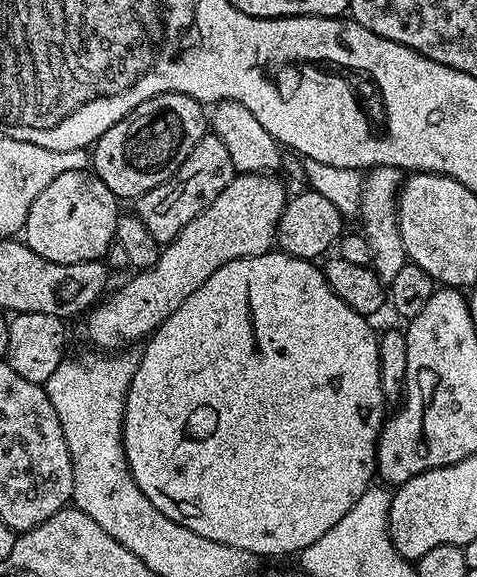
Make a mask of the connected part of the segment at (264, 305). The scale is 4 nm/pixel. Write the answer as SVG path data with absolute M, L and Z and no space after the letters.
M271 251L264 255L232 259L228 263L224 263L224 267L212 271L212 275L208 275L208 280L204 282L204 287L192 291L192 295L188 295L188 299L184 299L184 303L180 303L180 307L176 311L172 311L172 315L168 315L168 319L162 326L150 334L145 342L146 350L144 348L141 350L136 375L128 387L126 396L124 419L122 420L122 446L126 452L126 462L130 468L132 479L136 481L136 487L140 487L140 491L144 491L144 495L148 497L148 503L152 503L152 507L156 507L156 511L168 515L168 519L188 527L188 531L196 531L196 535L204 535L204 539L212 539L216 543L224 543L228 547L240 547L259 559L282 557L285 553L297 555L302 552L304 547L316 543L316 539L320 539L320 535L324 535L324 531L336 527L336 523L340 523L340 519L344 519L344 515L348 515L348 511L352 511L356 499L360 499L360 495L364 495L364 491L371 488L373 481L370 480L375 480L378 468L378 436L382 434L382 427L388 416L388 408L386 409L388 398L382 393L380 383L379 334L376 329L374 333L373 327L366 322L369 320L363 314L352 311L352 307L348 307L348 303L344 303L344 299L340 299L340 295L336 295L332 291L332 287L326 281L325 272L319 266L317 269L316 266L314 261L293 257L284 251Z

